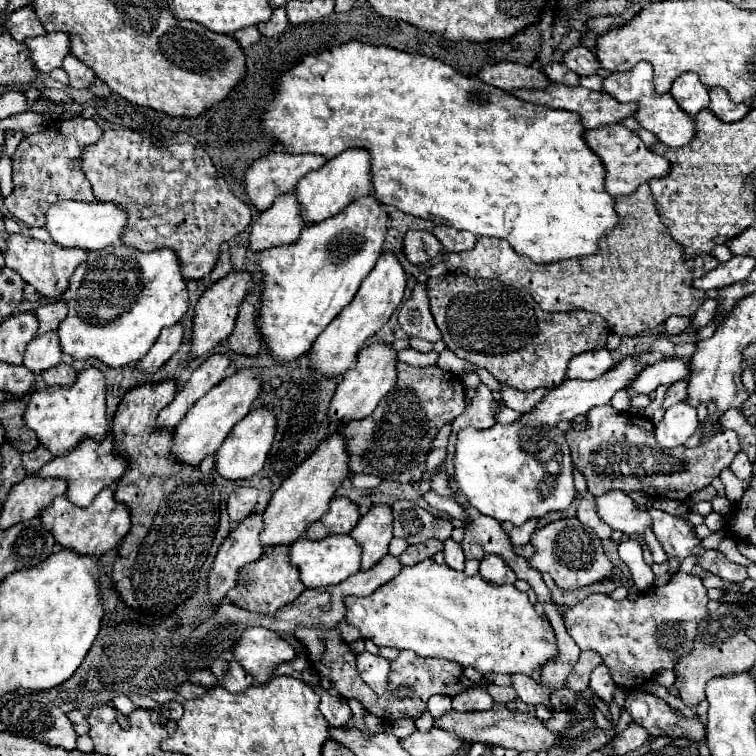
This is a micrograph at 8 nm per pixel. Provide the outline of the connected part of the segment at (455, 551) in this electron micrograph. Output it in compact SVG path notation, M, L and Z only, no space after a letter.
M448 538L448 542L444 542L444 558L446 564L454 570L464 570L464 552L462 546L458 542L454 542L452 538Z

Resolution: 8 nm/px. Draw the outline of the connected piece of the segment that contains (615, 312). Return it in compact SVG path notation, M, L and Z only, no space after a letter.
M642 184L636 192L628 196L616 198L616 214L622 220L620 224L606 234L600 240L600 252L590 258L584 268L578 258L550 262L550 264L536 264L530 258L518 256L512 246L506 240L496 238L478 238L476 246L466 252L448 252L442 256L448 272L452 274L464 274L470 278L484 278L484 280L500 280L506 286L512 286L516 290L528 292L542 310L546 312L570 312L570 310L586 310L602 314L610 326L612 332L618 336L636 336L644 330L652 330L666 322L666 318L678 314L678 316L694 316L696 310L702 306L706 292L692 288L692 280L698 276L704 276L708 270L716 268L718 262L710 254L694 258L694 262L682 260L682 250L676 246L672 236L668 234L668 228L660 222L660 216L656 216L656 206L652 202L652 192L648 184Z

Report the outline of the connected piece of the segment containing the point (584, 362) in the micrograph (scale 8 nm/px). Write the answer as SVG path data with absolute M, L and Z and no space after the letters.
M606 348L596 350L596 352L584 352L570 360L566 378L594 380L594 378L600 378L602 374L606 374L608 370L612 370L614 366L616 366L616 360L610 356L610 352Z

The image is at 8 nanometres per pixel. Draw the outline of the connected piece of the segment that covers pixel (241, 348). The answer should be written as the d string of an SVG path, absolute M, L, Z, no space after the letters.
M244 300L238 308L236 324L232 334L228 336L228 346L236 354L244 356L256 356L262 348L262 340L258 338L258 326L256 326L256 304L250 300Z

